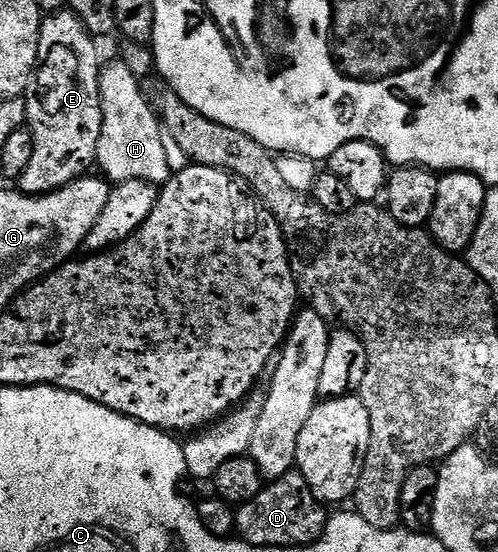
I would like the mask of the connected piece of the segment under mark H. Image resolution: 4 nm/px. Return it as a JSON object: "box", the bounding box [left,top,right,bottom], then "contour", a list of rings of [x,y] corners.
{"box":[96,58,172,186],"contour":[[[114,58],[107,68],[105,65],[99,71],[98,81],[102,99],[102,129],[100,130],[96,164],[99,169],[102,167],[101,175],[114,184],[133,180],[152,182],[159,186],[165,184],[172,175],[172,167],[170,168],[170,156],[166,153],[166,144],[162,141],[164,128],[160,123],[160,116],[155,105],[151,101],[150,104],[146,101],[149,99],[147,93],[142,91],[142,81],[136,78],[136,74],[132,74],[132,70],[128,70],[128,66],[124,66],[124,62],[120,58]]]}

